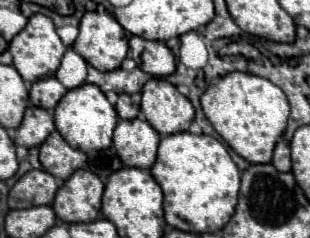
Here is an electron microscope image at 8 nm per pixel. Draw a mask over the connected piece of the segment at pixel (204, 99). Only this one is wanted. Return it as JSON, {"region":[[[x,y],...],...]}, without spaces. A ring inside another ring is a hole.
{"region":[[[228,73],[212,83],[200,97],[204,115],[222,139],[248,163],[270,163],[276,141],[286,129],[290,105],[284,91],[272,81],[250,73]]]}

